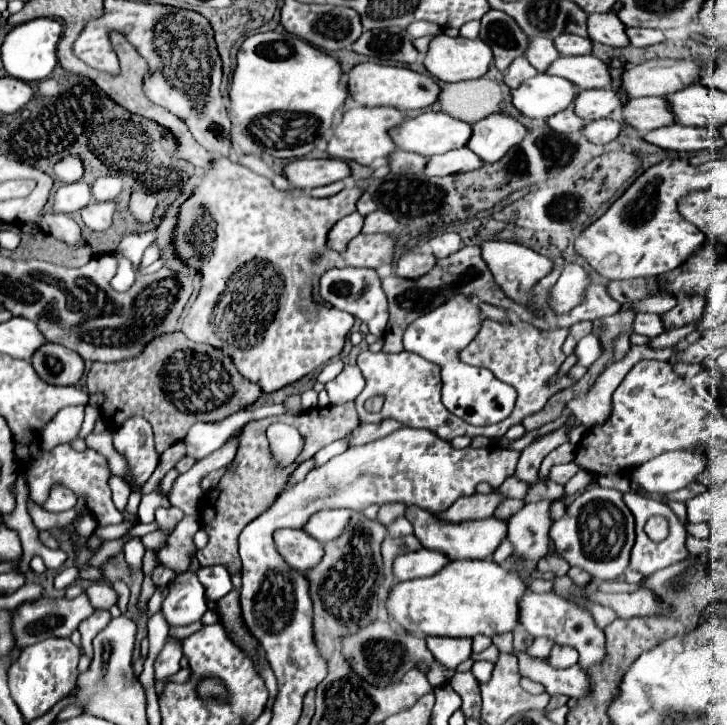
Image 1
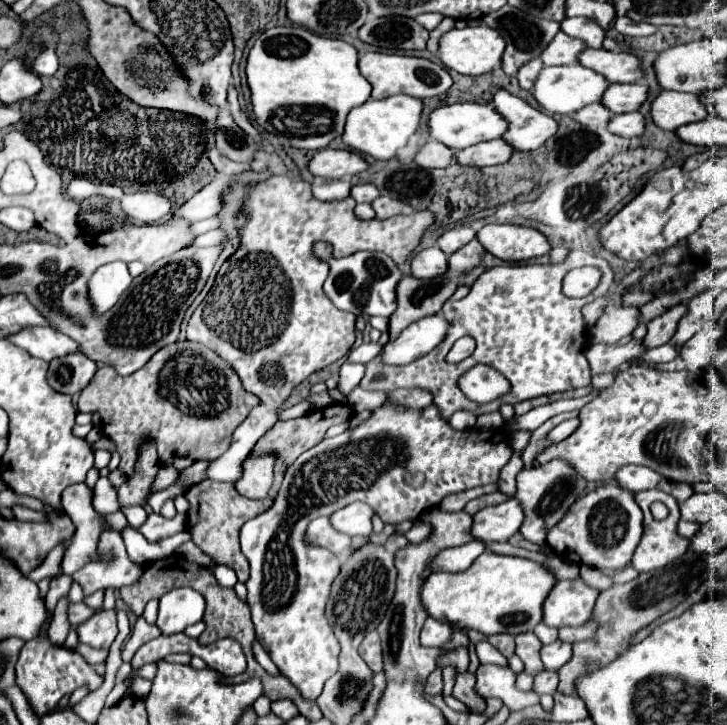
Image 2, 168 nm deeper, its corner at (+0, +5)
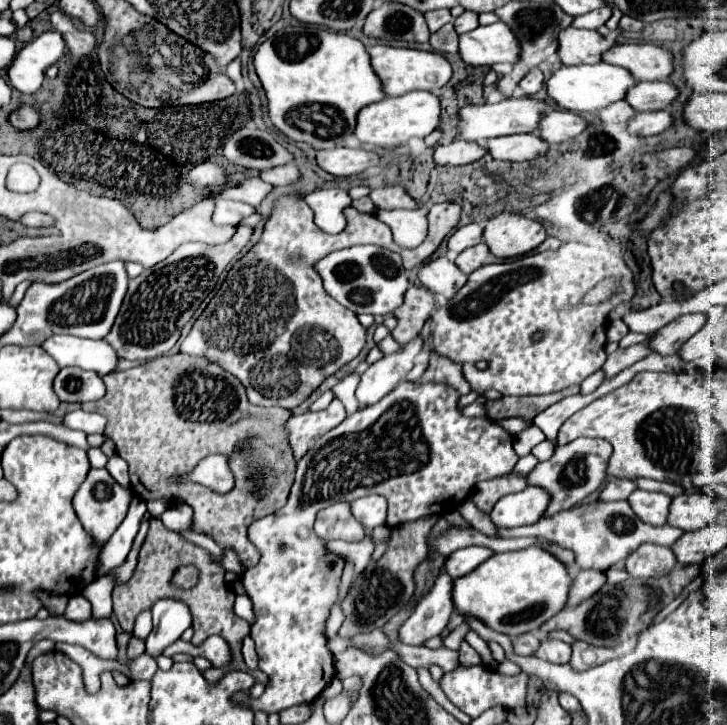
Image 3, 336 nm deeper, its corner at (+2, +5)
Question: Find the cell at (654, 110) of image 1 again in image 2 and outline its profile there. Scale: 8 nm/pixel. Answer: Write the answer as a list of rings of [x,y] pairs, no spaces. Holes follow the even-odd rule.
[[[661,91],[651,101],[651,119],[683,119],[683,121],[653,121],[665,131],[673,131],[681,125],[711,117],[707,107],[699,103],[699,93]]]

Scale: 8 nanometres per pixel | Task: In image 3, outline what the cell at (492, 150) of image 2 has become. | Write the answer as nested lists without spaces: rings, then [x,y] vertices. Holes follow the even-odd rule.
[[[535,133],[517,137],[493,137],[487,141],[487,149],[493,159],[501,161],[531,161],[547,153],[549,145]]]

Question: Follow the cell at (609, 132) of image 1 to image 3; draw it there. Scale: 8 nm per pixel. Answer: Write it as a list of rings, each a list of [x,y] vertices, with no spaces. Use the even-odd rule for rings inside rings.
[[[645,111],[637,113],[629,121],[629,133],[633,135],[657,135],[673,125],[671,111]]]

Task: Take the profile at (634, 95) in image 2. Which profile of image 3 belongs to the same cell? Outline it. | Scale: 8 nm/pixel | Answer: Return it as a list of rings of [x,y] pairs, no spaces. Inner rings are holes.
[[[647,81],[637,83],[625,97],[637,111],[667,109],[679,95],[679,89],[669,81]]]

